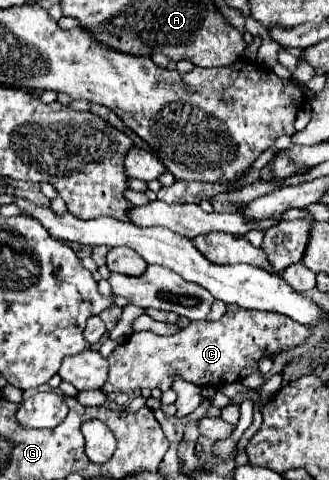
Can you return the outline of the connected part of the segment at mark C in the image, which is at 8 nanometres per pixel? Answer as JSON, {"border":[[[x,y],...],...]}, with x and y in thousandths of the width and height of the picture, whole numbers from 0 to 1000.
{"border":[[[696,633],[690,650],[672,658],[660,671],[629,671],[629,667],[587,667],[574,671],[550,692],[532,692],[520,700],[483,700],[465,692],[410,692],[398,696],[374,717],[362,717],[337,738],[331,738],[331,788],[313,800],[313,817],[404,817],[410,808],[483,808],[483,813],[514,813],[526,800],[526,783],[550,783],[568,796],[587,796],[599,804],[672,804],[684,796],[720,796],[745,783],[763,783],[769,775],[787,771],[787,750],[793,746],[830,746],[836,738],[854,738],[860,729],[903,725],[933,713],[939,704],[939,683],[884,667],[878,658],[860,654],[824,654],[824,650],[787,650],[787,646],[745,646],[726,642],[720,633]]]}

